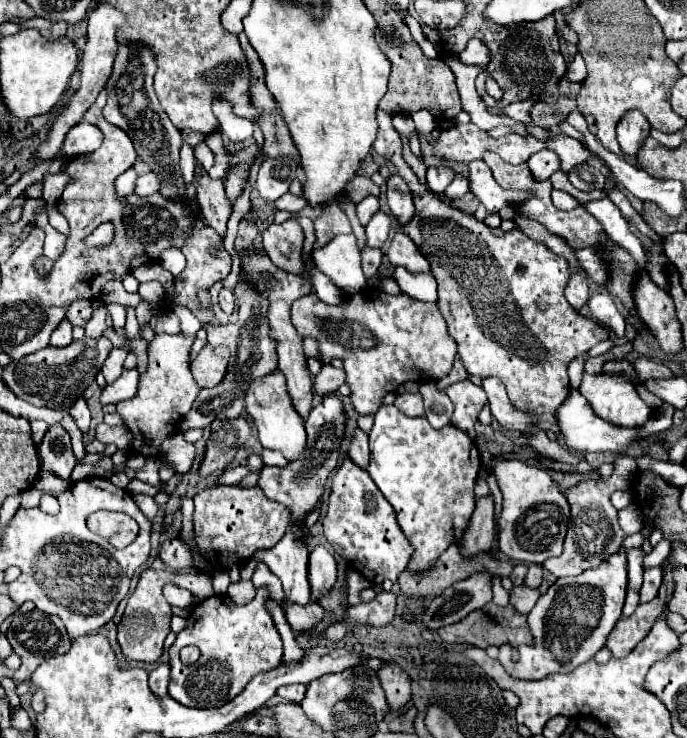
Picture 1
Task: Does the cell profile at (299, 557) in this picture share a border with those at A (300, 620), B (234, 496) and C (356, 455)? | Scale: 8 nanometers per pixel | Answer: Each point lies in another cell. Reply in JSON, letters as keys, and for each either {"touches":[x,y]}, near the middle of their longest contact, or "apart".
{"A":{"touches":[296,602]},"B":{"touches":[271,547]},"C":"apart"}

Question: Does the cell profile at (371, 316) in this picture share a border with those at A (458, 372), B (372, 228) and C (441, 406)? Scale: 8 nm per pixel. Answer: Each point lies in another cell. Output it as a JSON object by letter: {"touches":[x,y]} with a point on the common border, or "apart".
{"A":{"touches":[450,368]},"B":"apart","C":{"touches":[427,378]}}

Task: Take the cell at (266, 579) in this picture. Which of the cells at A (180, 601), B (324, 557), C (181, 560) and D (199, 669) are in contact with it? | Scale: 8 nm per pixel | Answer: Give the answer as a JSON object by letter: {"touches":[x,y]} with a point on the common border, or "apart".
{"A":"apart","B":"apart","C":"apart","D":{"touches":[266,591]}}

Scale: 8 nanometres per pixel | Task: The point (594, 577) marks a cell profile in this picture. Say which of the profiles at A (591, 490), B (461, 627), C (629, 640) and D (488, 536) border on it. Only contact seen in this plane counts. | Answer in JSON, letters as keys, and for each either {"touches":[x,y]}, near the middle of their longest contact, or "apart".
{"A":{"touches":[590,568]},"B":{"touches":[522,644]},"C":{"touches":[611,631]},"D":"apart"}

